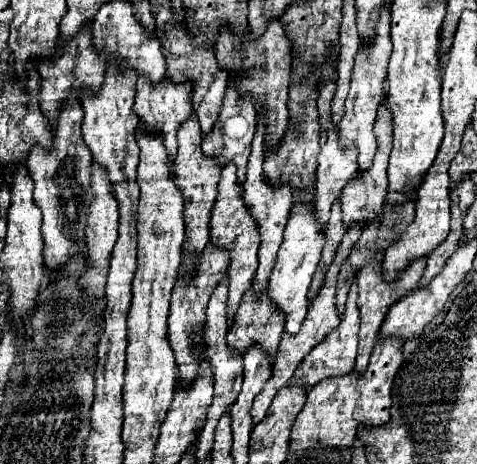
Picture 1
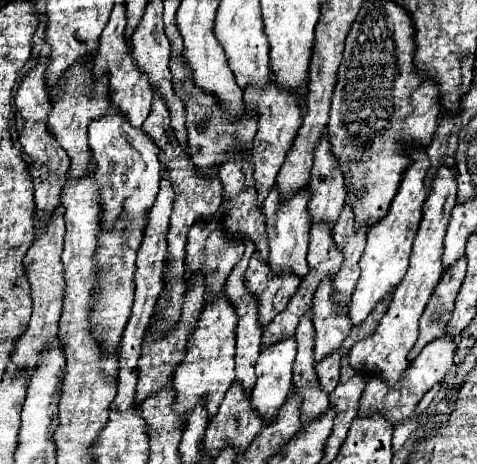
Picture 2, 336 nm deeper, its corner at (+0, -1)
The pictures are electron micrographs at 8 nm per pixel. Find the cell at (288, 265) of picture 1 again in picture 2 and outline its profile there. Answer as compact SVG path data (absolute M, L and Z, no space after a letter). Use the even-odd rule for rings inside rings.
M281 340L261 352L257 360L257 384L251 392L251 408L265 420L275 422L279 408L291 392L291 366L297 342Z

